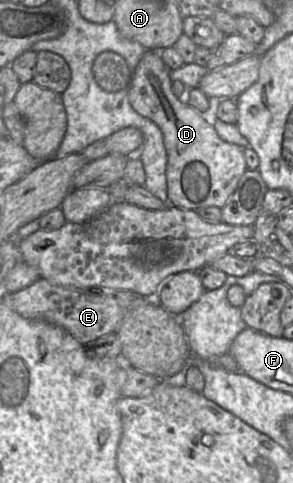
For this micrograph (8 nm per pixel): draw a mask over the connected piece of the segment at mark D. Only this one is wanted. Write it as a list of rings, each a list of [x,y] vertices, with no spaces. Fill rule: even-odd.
[[[146,50],[132,73],[128,88],[128,98],[133,109],[140,115],[153,121],[162,131],[164,144],[167,151],[167,195],[168,205],[187,210],[216,206],[223,208],[243,175],[248,170],[244,148],[224,141],[210,124],[206,116],[188,105],[185,100],[180,100],[172,90],[172,80],[169,70],[162,60],[159,51]]]

